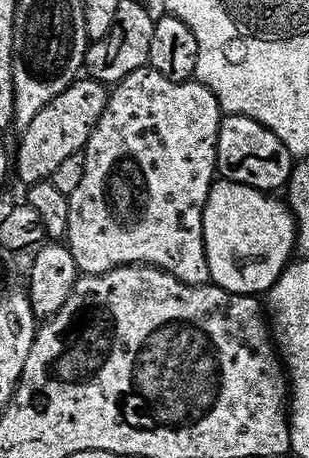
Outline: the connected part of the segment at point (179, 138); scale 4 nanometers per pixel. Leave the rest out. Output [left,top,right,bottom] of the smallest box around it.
[66,72,225,287]

